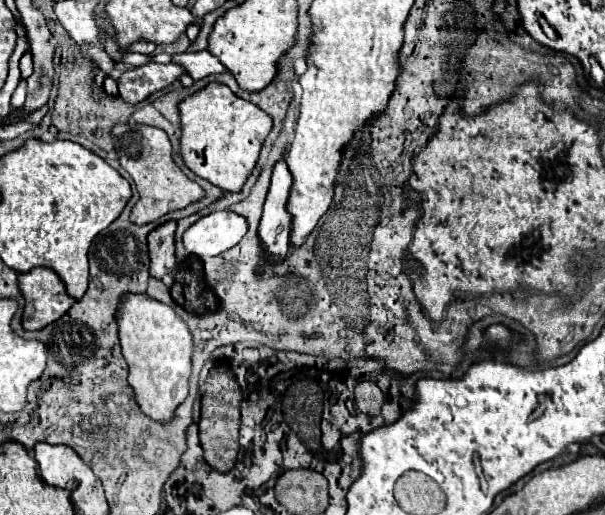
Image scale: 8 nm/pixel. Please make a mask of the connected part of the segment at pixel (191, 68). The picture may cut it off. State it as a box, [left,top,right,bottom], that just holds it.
[173,52,225,80]

